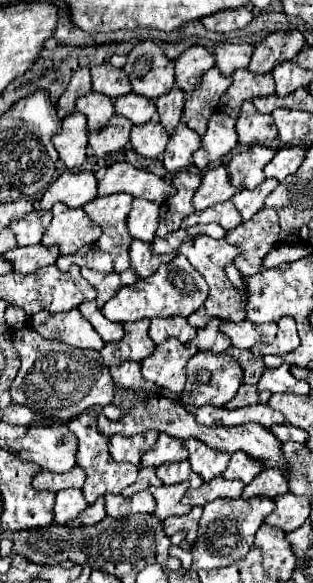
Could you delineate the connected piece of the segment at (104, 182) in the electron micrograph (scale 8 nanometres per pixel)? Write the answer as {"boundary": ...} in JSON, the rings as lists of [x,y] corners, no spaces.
{"boundary":[[[114,163],[98,181],[98,195],[106,197],[120,191],[134,195],[136,199],[148,199],[158,205],[176,193],[176,189],[170,183],[166,183],[150,171],[138,169],[130,163]]]}

